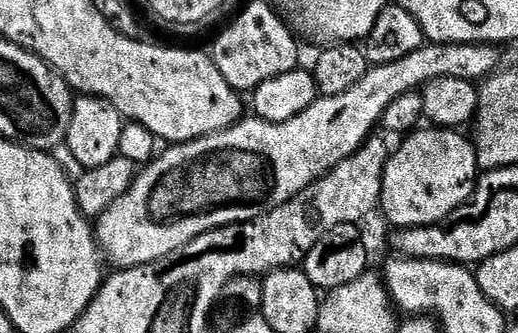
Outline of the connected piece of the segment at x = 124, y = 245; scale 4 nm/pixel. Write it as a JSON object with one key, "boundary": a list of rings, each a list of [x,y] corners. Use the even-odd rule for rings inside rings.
{"boundary":[[[426,42],[424,47],[415,49],[415,53],[407,53],[407,57],[391,61],[391,65],[370,66],[369,72],[358,83],[351,85],[347,93],[321,95],[310,107],[303,109],[299,117],[291,117],[291,121],[272,123],[266,119],[245,117],[219,133],[204,135],[190,143],[166,146],[153,162],[144,164],[134,174],[127,193],[123,193],[111,209],[96,219],[97,245],[104,258],[114,263],[114,268],[124,269],[159,261],[208,231],[232,223],[252,223],[271,209],[303,193],[303,189],[307,189],[316,179],[322,179],[339,160],[355,154],[374,134],[383,117],[383,109],[387,109],[395,97],[418,90],[439,77],[459,77],[459,81],[468,83],[486,79],[498,70],[502,62],[497,51],[500,50],[491,43]]]}

